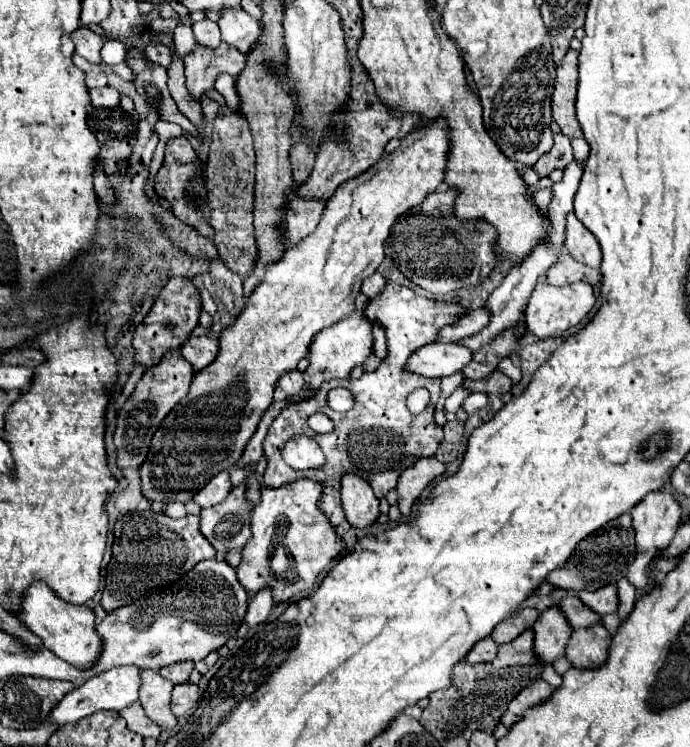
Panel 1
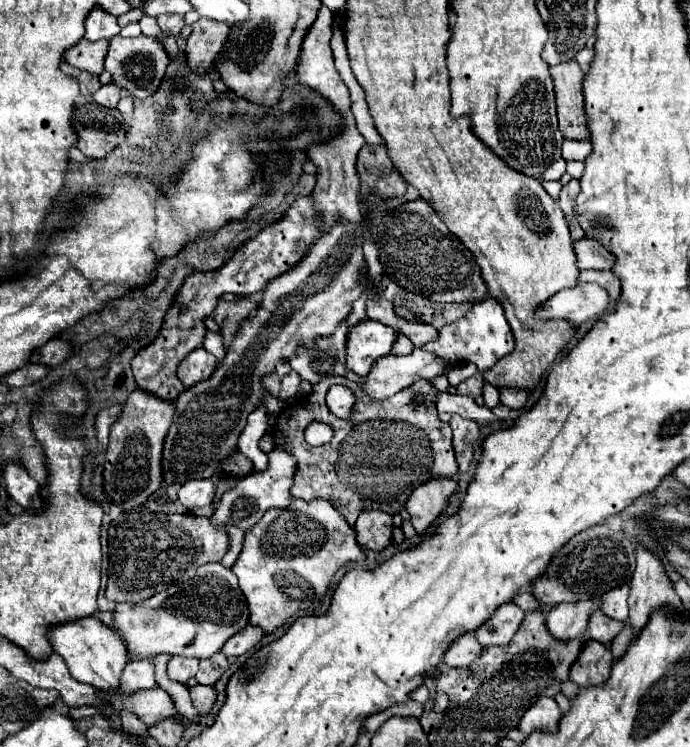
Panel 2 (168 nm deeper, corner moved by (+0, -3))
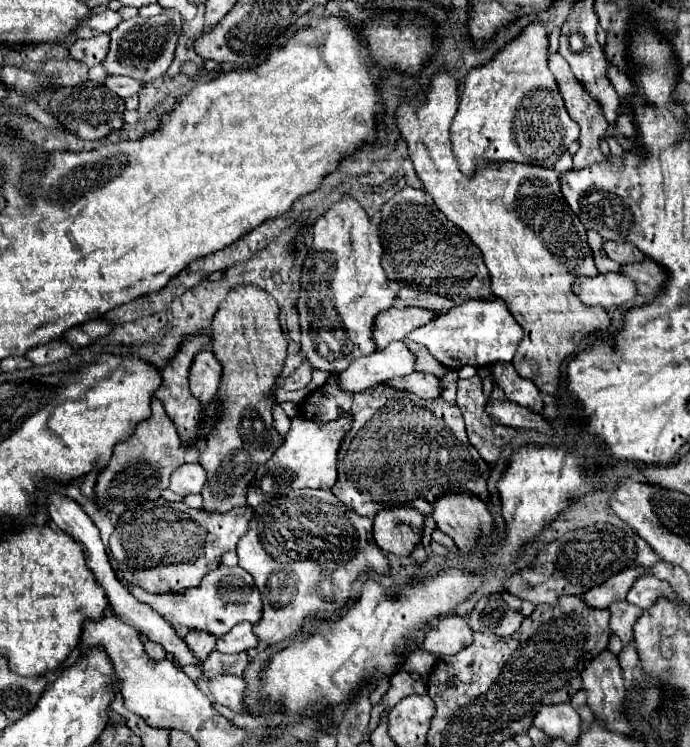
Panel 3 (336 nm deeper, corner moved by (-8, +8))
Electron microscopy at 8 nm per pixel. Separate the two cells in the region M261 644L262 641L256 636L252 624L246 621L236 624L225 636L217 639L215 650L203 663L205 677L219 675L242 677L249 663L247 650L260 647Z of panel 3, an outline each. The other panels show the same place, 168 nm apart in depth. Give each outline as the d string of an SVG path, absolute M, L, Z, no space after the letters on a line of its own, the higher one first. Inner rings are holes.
M244 621L236 624L225 636L218 638L215 649L217 652L234 655L247 652L251 648L260 647L261 644L262 641L256 636L253 625Z
M213 650L207 660L203 663L205 677L219 675L233 675L242 677L244 669L249 663L247 652L240 652L234 655L228 655L217 650Z

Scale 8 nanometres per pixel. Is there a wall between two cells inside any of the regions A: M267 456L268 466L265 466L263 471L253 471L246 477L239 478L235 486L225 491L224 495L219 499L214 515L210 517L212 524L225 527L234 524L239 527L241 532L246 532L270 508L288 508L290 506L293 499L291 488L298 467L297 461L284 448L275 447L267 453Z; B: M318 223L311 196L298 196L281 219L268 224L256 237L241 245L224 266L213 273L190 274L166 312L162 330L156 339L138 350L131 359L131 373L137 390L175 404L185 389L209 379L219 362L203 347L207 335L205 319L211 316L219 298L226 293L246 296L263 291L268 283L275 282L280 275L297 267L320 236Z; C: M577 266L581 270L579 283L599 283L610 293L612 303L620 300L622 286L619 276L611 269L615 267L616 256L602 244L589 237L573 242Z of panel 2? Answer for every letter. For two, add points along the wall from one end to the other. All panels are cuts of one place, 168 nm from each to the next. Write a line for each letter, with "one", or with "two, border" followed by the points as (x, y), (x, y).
A: one
B: two, border (202, 347), (196, 347), (192, 350), (177, 366), (176, 376), (185, 388)
C: two, border (581, 270), (596, 269), (610, 270)

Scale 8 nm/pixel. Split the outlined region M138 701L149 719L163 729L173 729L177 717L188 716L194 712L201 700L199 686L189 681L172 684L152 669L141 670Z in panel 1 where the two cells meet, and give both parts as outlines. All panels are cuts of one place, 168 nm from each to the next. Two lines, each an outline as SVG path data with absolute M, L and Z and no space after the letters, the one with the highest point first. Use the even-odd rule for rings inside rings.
M152 669L141 670L138 701L149 719L163 729L173 729L177 725L177 717L170 709L171 693L175 686Z
M189 681L184 684L176 684L171 693L170 709L174 716L188 716L190 712L194 712L197 703L201 700L199 686Z

